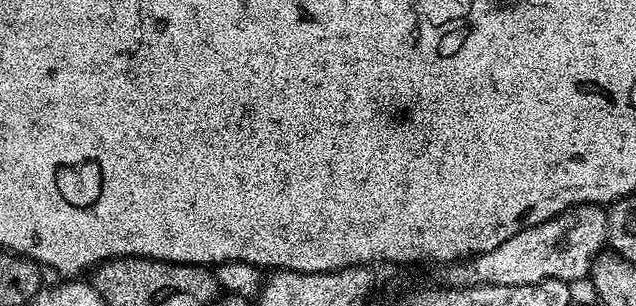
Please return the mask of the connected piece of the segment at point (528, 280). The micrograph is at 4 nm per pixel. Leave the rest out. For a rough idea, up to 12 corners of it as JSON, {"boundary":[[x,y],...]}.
{"boundary":[[595,203],[452,264],[452,282],[576,283],[607,245]]}

